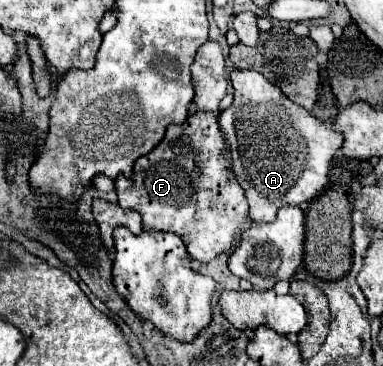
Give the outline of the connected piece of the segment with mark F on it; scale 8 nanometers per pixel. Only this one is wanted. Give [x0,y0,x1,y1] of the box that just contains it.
[116,113,248,263]

